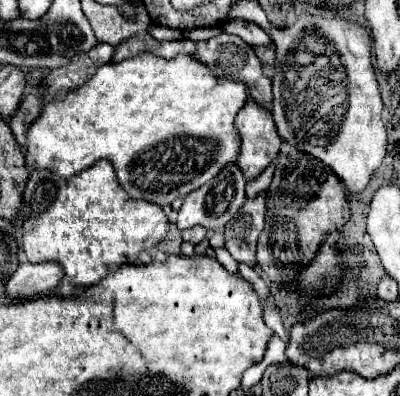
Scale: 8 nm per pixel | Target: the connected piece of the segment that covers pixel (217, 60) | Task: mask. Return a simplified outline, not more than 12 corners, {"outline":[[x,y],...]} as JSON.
{"outline":[[240,36],[194,42],[192,56],[272,106],[270,78]]}

